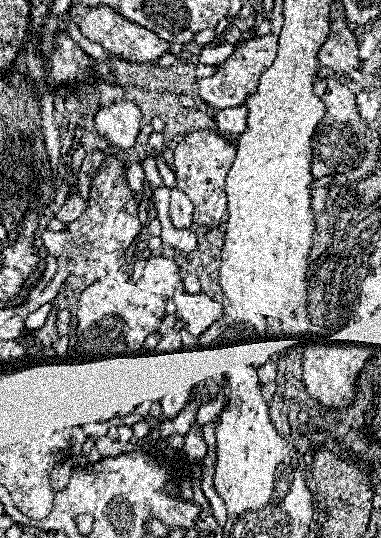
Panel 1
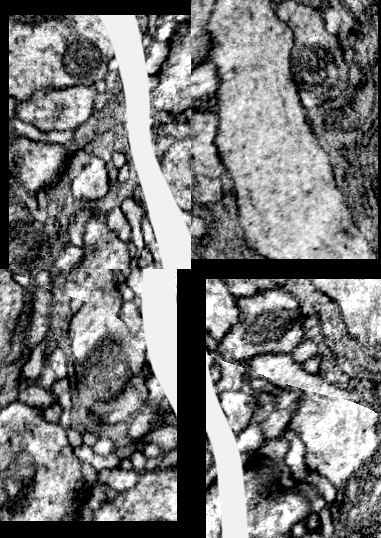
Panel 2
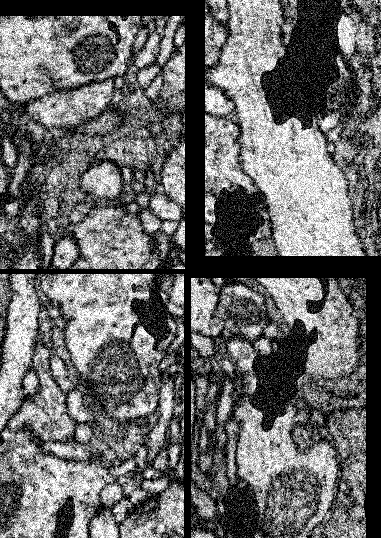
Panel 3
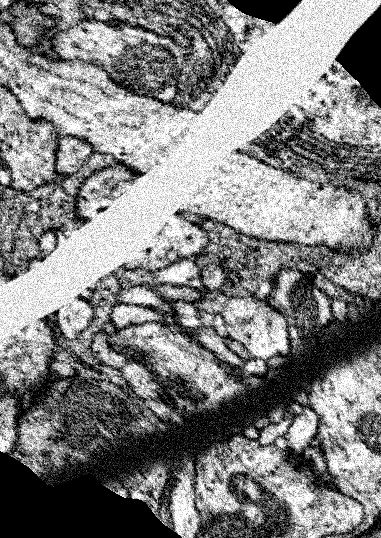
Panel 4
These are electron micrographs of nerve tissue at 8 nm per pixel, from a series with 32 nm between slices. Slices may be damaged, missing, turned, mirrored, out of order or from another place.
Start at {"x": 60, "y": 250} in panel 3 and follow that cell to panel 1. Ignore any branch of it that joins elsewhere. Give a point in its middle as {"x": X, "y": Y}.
{"x": 74, "y": 209}

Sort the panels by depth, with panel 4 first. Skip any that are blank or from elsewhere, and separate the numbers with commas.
4, 2, 1, 3

